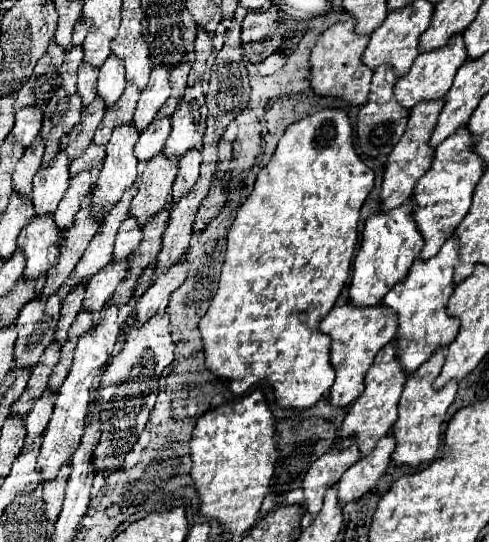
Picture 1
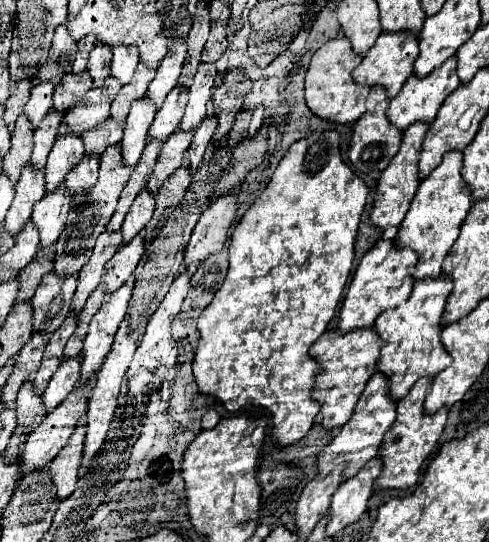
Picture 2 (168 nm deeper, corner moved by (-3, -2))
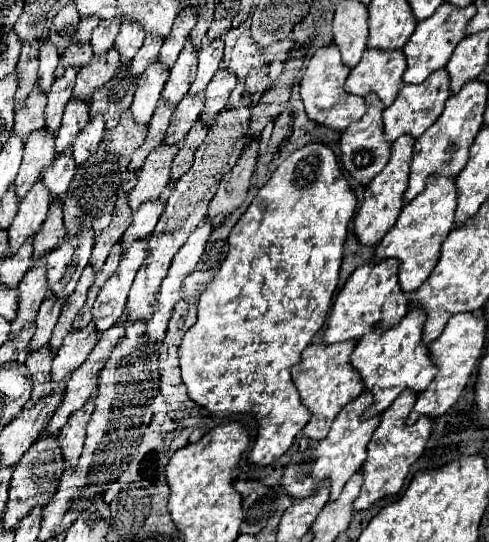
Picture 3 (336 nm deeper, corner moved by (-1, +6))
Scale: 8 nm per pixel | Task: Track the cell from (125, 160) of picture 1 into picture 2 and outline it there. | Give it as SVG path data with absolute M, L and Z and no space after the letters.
M145 96L139 98L137 102L133 102L131 112L127 116L125 134L121 140L125 166L133 166L139 162L141 152L147 142L147 130L155 118L155 112L157 112L157 104L149 102L149 98L145 98Z

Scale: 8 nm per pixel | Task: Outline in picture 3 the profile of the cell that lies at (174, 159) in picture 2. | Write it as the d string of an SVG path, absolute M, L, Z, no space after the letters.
M199 94L199 98L185 96L171 116L171 124L169 124L169 130L165 134L163 144L165 146L181 144L183 138L187 136L187 132L191 130L191 126L197 122L201 110L203 110L203 96L201 94Z

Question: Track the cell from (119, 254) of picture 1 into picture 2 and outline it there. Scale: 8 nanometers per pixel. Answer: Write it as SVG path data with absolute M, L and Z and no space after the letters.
M145 188L141 190L141 194L137 194L125 216L125 222L121 226L123 242L129 242L135 234L139 234L147 226L147 222L153 216L153 210L155 210L155 196L149 194L149 190Z

